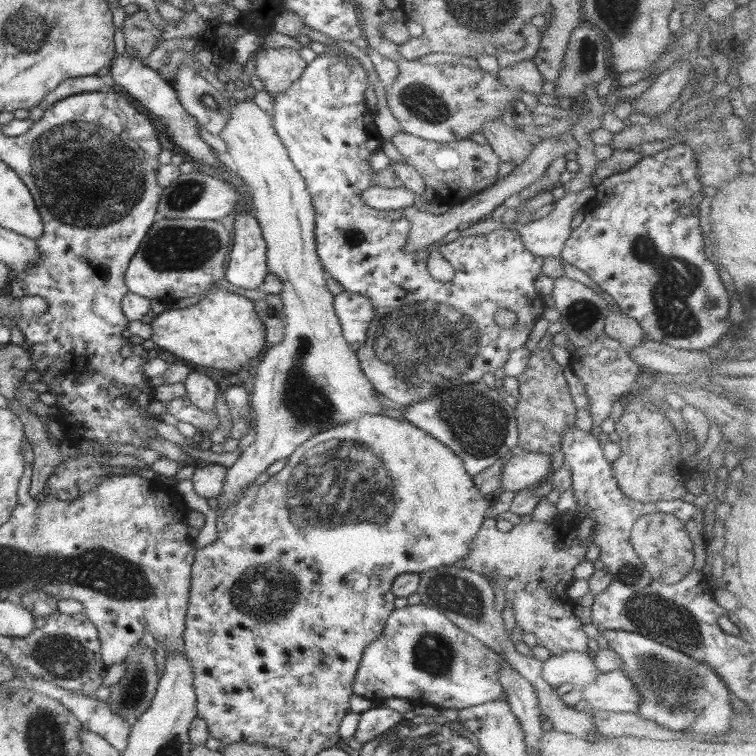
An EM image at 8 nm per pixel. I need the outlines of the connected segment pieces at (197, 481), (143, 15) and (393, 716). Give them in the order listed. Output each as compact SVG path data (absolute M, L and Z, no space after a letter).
M196 463L192 486L199 496L217 497L223 489L227 468L219 463Z
M141 9L127 15L123 24L125 50L129 56L145 58L154 50L163 30L156 28L148 19L148 11Z
M373 706L361 712L354 739L360 744L370 742L372 738L380 737L380 734L386 733L400 721L403 721L402 713L388 707Z

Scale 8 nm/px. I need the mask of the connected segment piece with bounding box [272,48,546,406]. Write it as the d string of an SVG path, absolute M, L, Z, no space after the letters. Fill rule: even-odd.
M334 48L334 52L324 52L317 55L316 58L308 64L305 71L300 75L300 78L290 87L290 90L285 90L280 93L273 104L274 115L272 120L274 122L275 134L280 138L280 142L284 144L288 150L290 160L295 164L298 172L304 178L307 190L312 199L312 204L315 212L315 239L317 246L317 254L322 269L326 274L332 276L344 290L359 294L364 298L368 298L373 306L373 319L368 327L367 337L357 350L357 357L359 358L360 366L366 375L366 378L373 384L375 390L383 394L388 400L399 404L400 406L414 405L420 403L424 399L430 399L434 395L444 392L448 388L460 384L474 383L482 379L484 374L488 372L496 372L498 368L502 368L508 360L509 354L513 350L518 350L525 346L526 342L530 340L530 332L534 328L534 324L540 318L546 305L542 300L542 295L536 291L534 282L540 276L541 268L543 267L544 257L534 256L524 248L523 236L514 229L499 228L494 232L488 234L481 234L480 236L461 236L454 242L448 244L445 248L446 256L450 265L454 268L455 277L450 282L438 282L434 280L427 268L427 261L429 258L429 249L422 249L420 252L406 252L404 246L407 245L409 234L411 233L411 222L402 214L402 210L374 210L363 203L360 194L366 188L377 186L376 171L370 167L370 157L378 150L382 150L384 139L379 134L375 124L375 116L372 111L366 106L364 102L364 90L370 84L368 80L368 72L362 67L358 59L353 59L350 53L339 51L339 48ZM499 308L509 308L518 315L517 323L514 328L502 328L494 322L495 312Z

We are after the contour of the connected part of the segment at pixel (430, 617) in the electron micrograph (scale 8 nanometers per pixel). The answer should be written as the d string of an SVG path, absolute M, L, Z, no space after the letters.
M423 603L416 606L394 609L390 614L384 632L364 650L359 670L353 682L354 694L364 698L406 698L413 707L431 706L437 709L478 707L493 700L506 700L498 669L504 665L504 658L492 652L488 646L478 642L472 634L460 630L436 608Z

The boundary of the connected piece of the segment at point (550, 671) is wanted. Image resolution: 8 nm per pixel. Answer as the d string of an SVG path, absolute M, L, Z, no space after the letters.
M564 652L562 655L551 656L543 663L542 679L550 686L561 686L561 690L569 687L580 689L594 682L600 674L594 664L593 654Z

